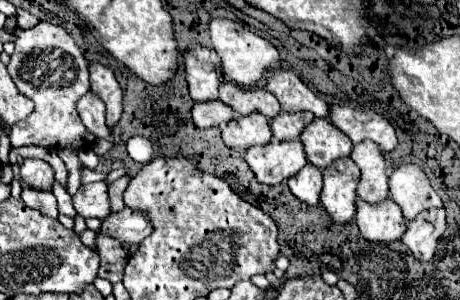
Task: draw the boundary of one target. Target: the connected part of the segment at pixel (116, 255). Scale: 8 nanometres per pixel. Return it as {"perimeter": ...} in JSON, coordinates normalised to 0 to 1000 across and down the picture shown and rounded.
{"perimeter":[[[222,773],[209,787],[209,833],[217,853],[217,927],[239,933],[243,947],[261,940],[270,920],[270,887],[278,873],[278,840],[265,827],[265,813]]]}

